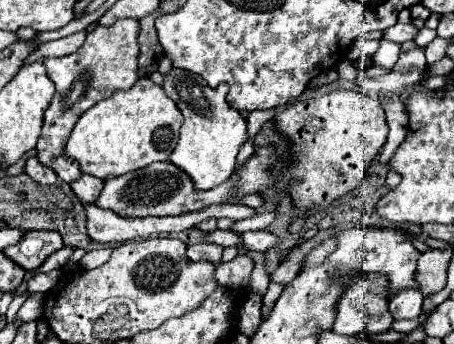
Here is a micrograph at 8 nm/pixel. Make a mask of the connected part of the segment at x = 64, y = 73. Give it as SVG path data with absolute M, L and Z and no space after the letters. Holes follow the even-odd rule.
M122 19L112 27L96 27L86 35L84 45L66 57L44 59L48 77L56 85L56 93L44 113L42 135L36 147L36 157L42 165L50 167L62 181L72 183L80 177L78 163L64 152L66 140L78 121L78 117L102 99L108 99L118 89L130 89L138 81L138 21ZM82 83L82 87L80 87Z

